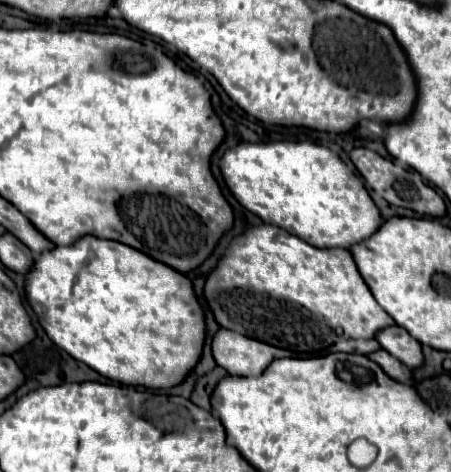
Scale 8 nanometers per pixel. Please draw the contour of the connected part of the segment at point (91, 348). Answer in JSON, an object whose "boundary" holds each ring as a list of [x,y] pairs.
{"boundary":[[[84,236],[78,242],[74,242],[72,246],[58,246],[52,252],[44,252],[44,254],[36,256],[34,270],[28,272],[26,294],[30,298],[28,302],[34,308],[42,328],[54,340],[54,344],[60,346],[62,350],[66,350],[72,358],[88,364],[92,370],[96,370],[98,374],[106,376],[108,380],[114,380],[114,382],[120,382],[120,384],[130,384],[130,386],[144,386],[144,388],[174,388],[174,386],[182,384],[184,378],[200,362],[202,348],[204,348],[204,338],[206,338],[206,314],[202,310],[200,300],[194,294],[194,286],[192,286],[190,278],[186,278],[178,270],[172,270],[170,266],[166,266],[166,264],[162,264],[162,262],[158,262],[158,260],[154,260],[154,258],[150,258],[150,256],[146,256],[146,254],[126,246],[126,244],[122,244],[122,242]]]}

